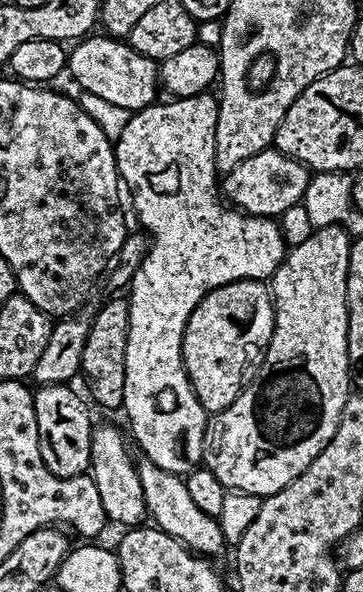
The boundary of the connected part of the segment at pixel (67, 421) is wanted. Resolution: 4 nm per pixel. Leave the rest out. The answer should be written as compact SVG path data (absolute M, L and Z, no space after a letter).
M68 383L42 384L33 392L35 422L39 426L39 450L47 470L59 478L84 476L90 471L91 440L95 427L95 420L89 417L90 405L86 397L77 396L76 390L69 387L73 386Z

